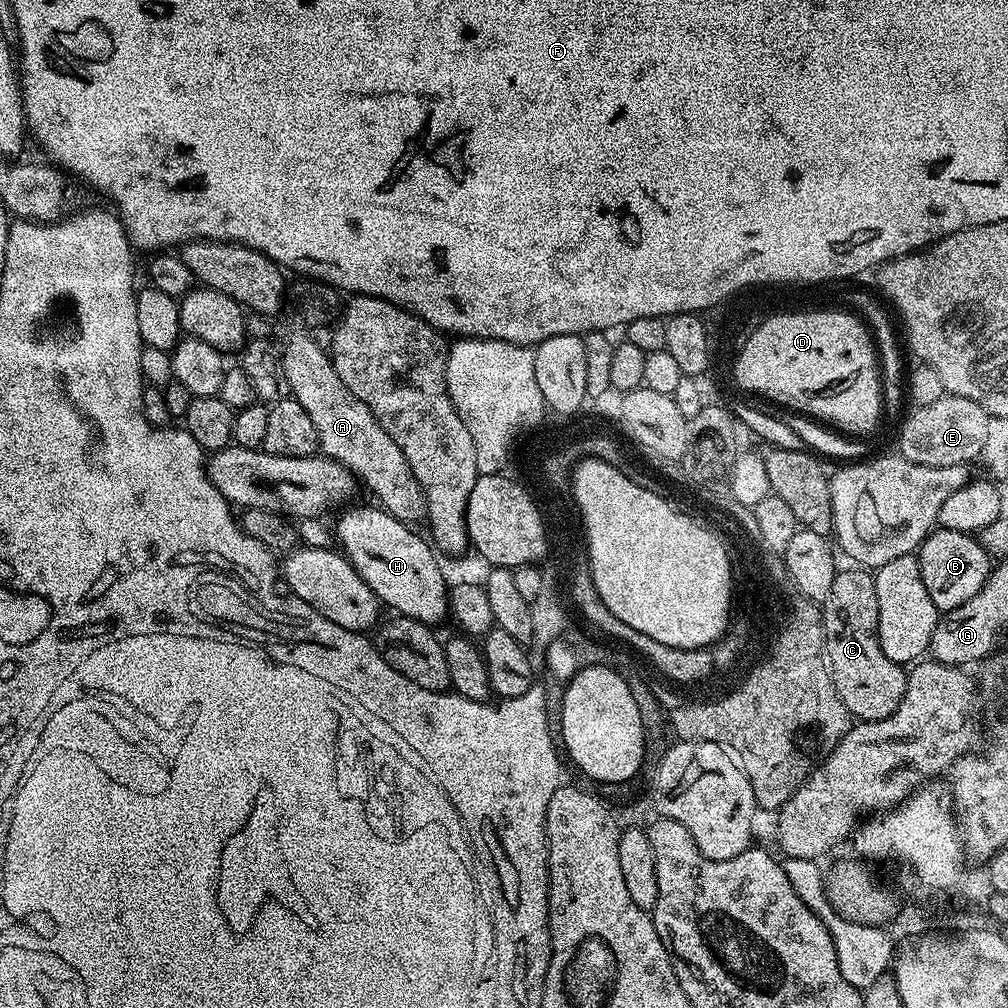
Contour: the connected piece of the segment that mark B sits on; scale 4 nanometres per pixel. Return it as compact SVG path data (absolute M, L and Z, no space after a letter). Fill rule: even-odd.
M941 527L929 532L928 537L920 543L918 559L922 570L922 582L926 582L926 590L930 593L930 602L934 602L936 611L941 614L962 606L962 602L970 602L970 598L974 598L974 594L982 590L982 586L988 581L988 573L994 567L988 551L975 535Z

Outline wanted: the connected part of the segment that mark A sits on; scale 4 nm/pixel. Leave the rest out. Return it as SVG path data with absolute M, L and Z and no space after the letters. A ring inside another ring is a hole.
M307 331L290 333L284 344L281 345L283 369L286 373L287 384L293 399L306 410L310 422L314 424L314 430L318 433L321 453L327 458L339 462L344 468L349 469L359 483L364 485L376 496L375 500L385 511L407 524L425 517L425 496L418 480L414 478L405 455L394 442L390 434L386 433L381 423L374 418L370 408L356 395L350 393L350 388L338 377L334 370L329 353L310 336Z

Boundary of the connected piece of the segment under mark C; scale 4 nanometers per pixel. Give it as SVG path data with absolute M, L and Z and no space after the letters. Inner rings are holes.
M848 566L848 569L837 571L834 586L830 586L830 594L822 602L822 631L828 669L832 671L832 681L838 690L838 698L846 706L846 710L857 721L885 720L894 710L898 710L898 702L906 694L908 685L907 671L901 665L890 662L886 654L882 654L880 639L876 637L878 630L878 581L871 571L859 566Z

